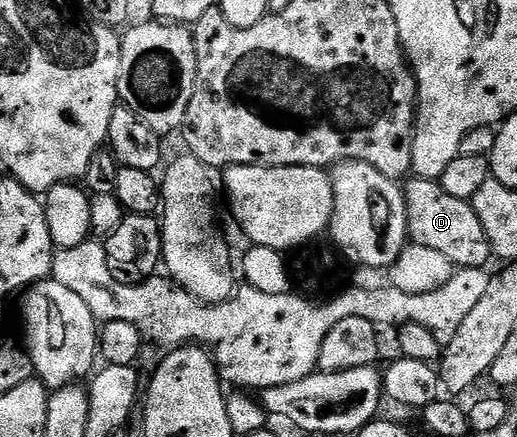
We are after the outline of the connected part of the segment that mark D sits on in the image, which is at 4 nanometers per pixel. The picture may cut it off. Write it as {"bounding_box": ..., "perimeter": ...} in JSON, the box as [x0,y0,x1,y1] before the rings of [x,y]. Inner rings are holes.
{"bounding_box":[403,176,491,269],"perimeter":[[[414,176],[403,185],[405,214],[409,220],[409,241],[445,255],[455,267],[480,269],[491,261],[489,240],[472,204],[443,191],[440,180]]]}

